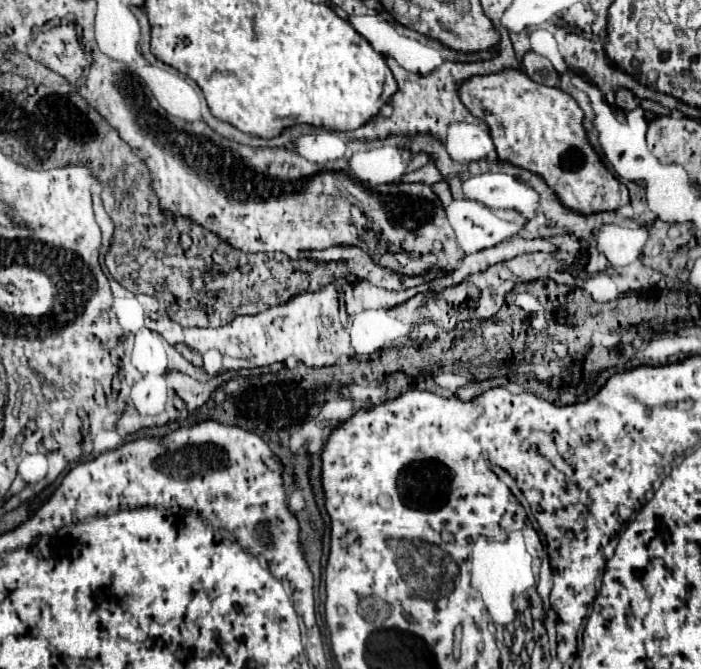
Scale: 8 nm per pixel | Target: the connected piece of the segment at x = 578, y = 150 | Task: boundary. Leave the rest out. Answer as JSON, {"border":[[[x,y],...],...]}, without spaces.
{"border":[[[521,71],[471,77],[461,85],[463,105],[489,125],[499,161],[539,175],[563,207],[581,215],[617,211],[629,203],[627,187],[605,167],[583,127],[583,111],[571,95],[531,81]]]}

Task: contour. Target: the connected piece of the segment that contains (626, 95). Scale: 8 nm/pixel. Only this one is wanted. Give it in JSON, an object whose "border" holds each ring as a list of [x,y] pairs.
{"border":[[[619,89],[617,93],[615,93],[615,103],[623,109],[623,111],[633,111],[639,103],[637,103],[637,99],[627,91],[627,89]]]}

